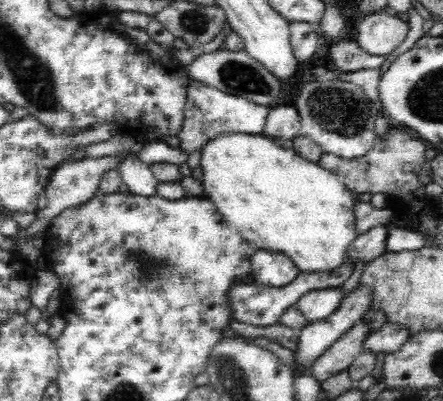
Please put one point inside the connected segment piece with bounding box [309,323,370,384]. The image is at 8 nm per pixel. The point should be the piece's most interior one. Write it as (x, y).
(339, 356)

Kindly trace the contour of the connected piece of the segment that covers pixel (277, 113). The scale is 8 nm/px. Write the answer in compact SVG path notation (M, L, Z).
M278 104L269 109L265 122L266 136L293 140L301 134L302 125L296 107Z

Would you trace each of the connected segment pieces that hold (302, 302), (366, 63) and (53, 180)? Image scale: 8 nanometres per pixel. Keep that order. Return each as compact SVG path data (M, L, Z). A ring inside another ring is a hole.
M330 288L308 292L301 296L295 304L308 323L314 323L332 316L340 308L342 299L343 294L340 288Z
M342 39L329 46L330 64L336 64L337 72L354 72L363 68L379 69L387 56L374 56L361 50L357 42Z
M88 156L78 160L66 160L60 163L50 173L49 180L45 186L45 193L48 204L44 210L37 211L38 219L28 228L26 228L27 236L32 234L40 234L46 229L46 222L50 218L58 216L63 210L70 207L79 207L83 203L87 203L94 195L98 193L99 184L101 183L103 174L106 171L111 171L116 168L116 164L120 162L120 157L115 156L100 156L98 158L89 158Z

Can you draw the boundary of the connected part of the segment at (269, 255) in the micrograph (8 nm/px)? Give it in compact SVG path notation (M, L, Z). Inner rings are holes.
M257 250L251 259L251 274L256 285L279 288L294 282L300 273L284 254Z

